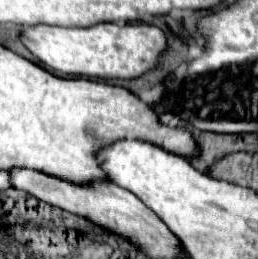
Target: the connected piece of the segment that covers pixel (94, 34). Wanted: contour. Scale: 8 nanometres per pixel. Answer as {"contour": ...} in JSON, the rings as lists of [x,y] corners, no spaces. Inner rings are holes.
{"contour":[[[101,22],[87,28],[69,28],[69,26],[29,26],[19,34],[23,46],[39,58],[47,68],[67,76],[87,76],[87,78],[137,78],[143,72],[155,68],[159,54],[165,50],[165,34],[157,26],[149,24],[125,24],[119,26],[115,22]]]}

